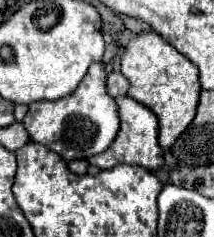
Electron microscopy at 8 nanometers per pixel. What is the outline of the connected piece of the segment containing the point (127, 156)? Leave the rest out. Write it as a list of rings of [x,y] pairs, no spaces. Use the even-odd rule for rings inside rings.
[[[117,97],[115,103],[117,103],[119,119],[121,119],[119,133],[117,133],[115,141],[109,145],[107,151],[103,151],[103,153],[99,153],[99,155],[93,155],[93,157],[89,157],[87,161],[89,161],[91,165],[97,165],[99,169],[109,169],[109,167],[115,167],[115,165],[119,165],[119,163],[141,165],[141,167],[145,167],[145,169],[149,169],[149,171],[161,169],[161,167],[163,167],[163,149],[161,149],[159,143],[157,143],[159,125],[157,125],[157,117],[153,115],[153,111],[149,111],[145,105],[137,103],[137,101],[131,99],[131,97]]]

